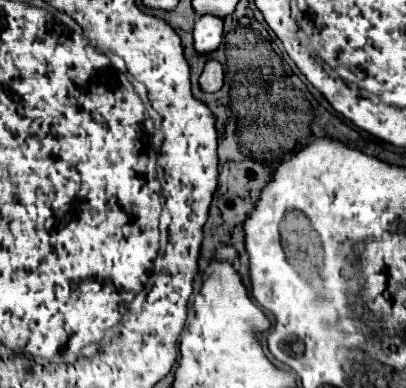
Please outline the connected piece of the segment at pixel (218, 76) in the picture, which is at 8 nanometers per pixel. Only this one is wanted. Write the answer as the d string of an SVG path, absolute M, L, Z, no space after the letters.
M211 60L205 64L205 70L199 78L199 86L203 92L217 92L223 86L223 78L225 78L225 70L217 60Z

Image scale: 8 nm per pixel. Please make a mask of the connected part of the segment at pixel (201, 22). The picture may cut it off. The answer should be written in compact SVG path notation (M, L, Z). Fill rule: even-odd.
M201 16L195 22L193 30L193 46L197 54L207 56L215 52L221 44L221 36L223 36L223 20L217 20L217 16Z

